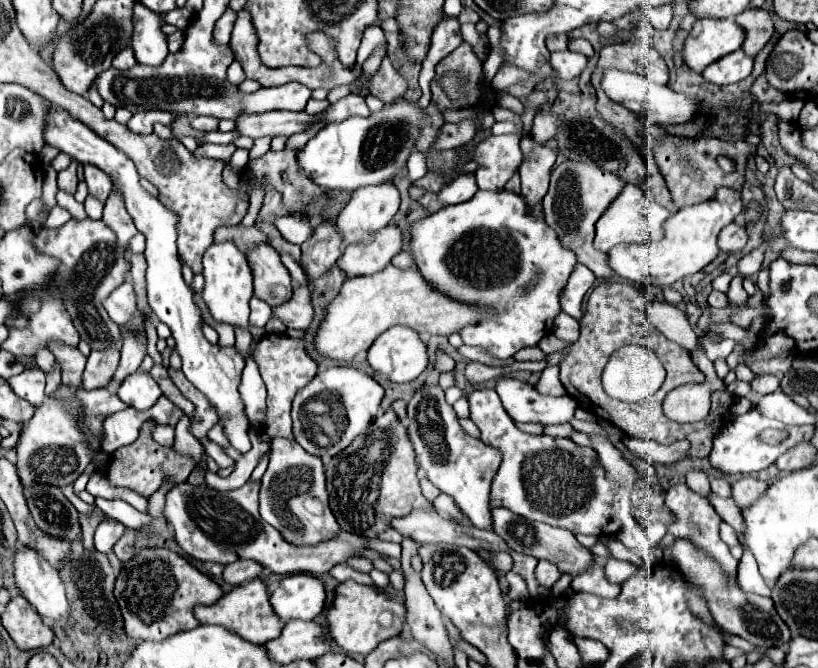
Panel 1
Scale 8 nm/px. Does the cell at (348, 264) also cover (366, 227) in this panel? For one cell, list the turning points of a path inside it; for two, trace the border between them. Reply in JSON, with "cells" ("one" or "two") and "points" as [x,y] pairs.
{"cells":"two","points":[[343,247],[353,244],[365,245],[372,242],[375,234],[390,223]]}

